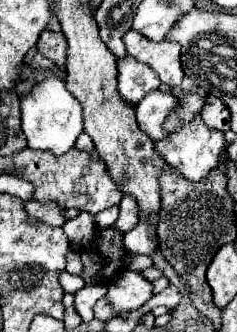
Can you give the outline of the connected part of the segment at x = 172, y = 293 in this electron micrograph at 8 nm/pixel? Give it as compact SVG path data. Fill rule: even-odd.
M167 286L163 292L155 294L155 296L143 306L143 312L153 310L155 306L167 306L167 308L173 310L179 302L181 302L181 292L179 292L179 288L177 288L177 286Z

